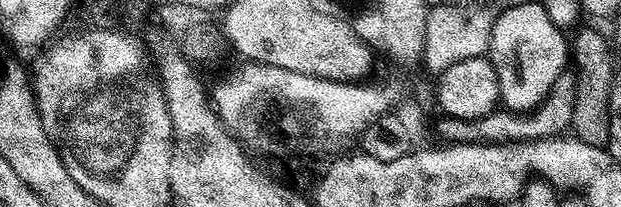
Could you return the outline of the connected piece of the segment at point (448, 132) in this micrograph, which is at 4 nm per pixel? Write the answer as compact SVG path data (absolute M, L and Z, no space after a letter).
M567 70L556 78L556 82L552 82L552 90L548 90L542 103L529 112L495 110L476 120L452 118L444 114L436 124L436 132L443 139L441 141L458 144L519 144L525 140L548 140L563 135L570 128L575 93L574 73Z

